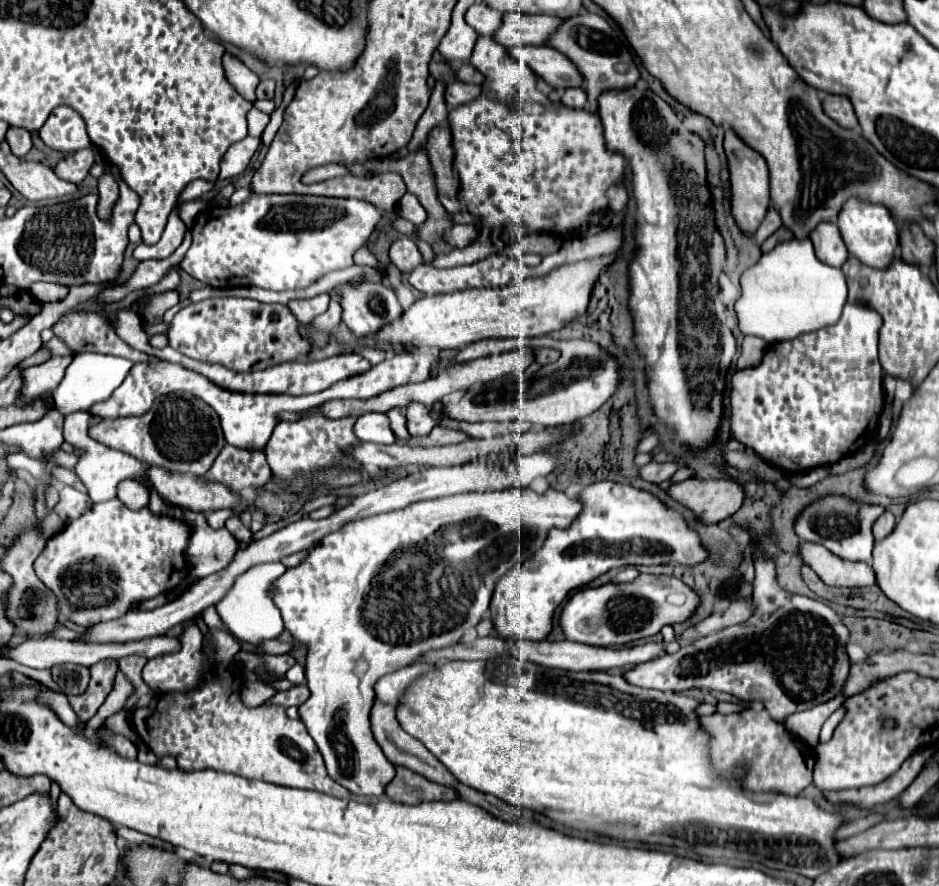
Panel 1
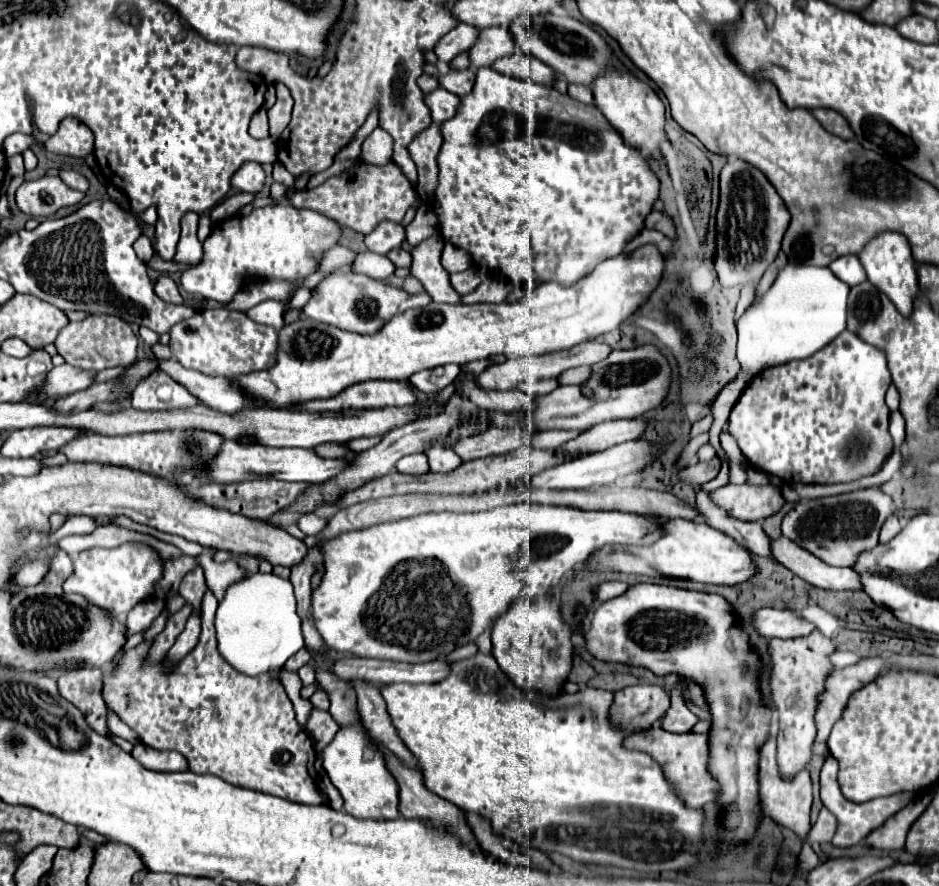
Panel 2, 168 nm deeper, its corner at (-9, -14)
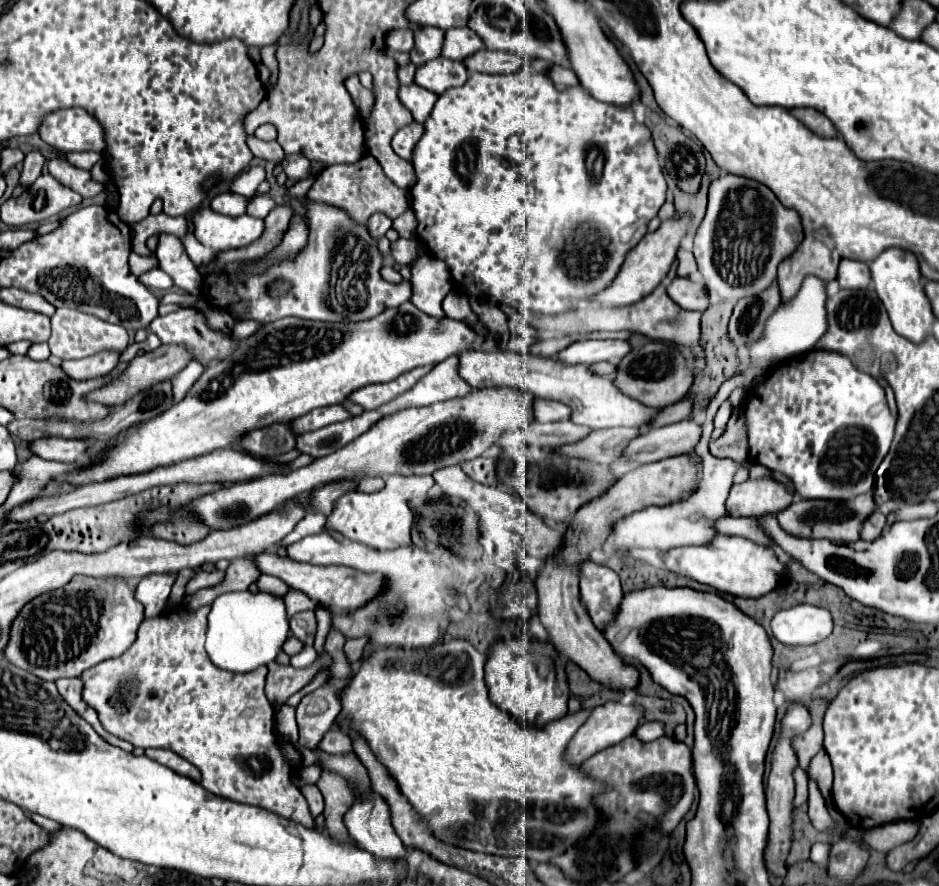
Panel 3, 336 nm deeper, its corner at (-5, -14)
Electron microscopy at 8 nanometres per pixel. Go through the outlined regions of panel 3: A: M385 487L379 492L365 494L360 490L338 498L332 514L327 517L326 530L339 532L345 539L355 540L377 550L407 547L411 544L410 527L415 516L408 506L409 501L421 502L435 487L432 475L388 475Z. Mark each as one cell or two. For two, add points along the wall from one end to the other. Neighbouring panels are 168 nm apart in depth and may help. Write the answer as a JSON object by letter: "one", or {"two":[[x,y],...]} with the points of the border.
{"A":"one"}

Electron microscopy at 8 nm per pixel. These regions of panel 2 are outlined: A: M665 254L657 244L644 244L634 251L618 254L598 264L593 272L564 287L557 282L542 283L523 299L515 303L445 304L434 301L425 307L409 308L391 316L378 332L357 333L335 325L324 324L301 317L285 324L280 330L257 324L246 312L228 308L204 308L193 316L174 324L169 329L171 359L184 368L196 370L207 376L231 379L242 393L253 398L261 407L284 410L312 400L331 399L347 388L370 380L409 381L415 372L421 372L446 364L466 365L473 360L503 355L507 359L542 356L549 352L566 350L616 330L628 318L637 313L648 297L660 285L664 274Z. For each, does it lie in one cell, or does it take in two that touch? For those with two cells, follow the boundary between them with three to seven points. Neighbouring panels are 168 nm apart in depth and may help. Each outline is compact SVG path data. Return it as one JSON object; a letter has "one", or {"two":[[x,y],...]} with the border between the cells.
{"A":{"two":[[278,331],[274,361],[271,366],[236,375],[231,379]]}}

